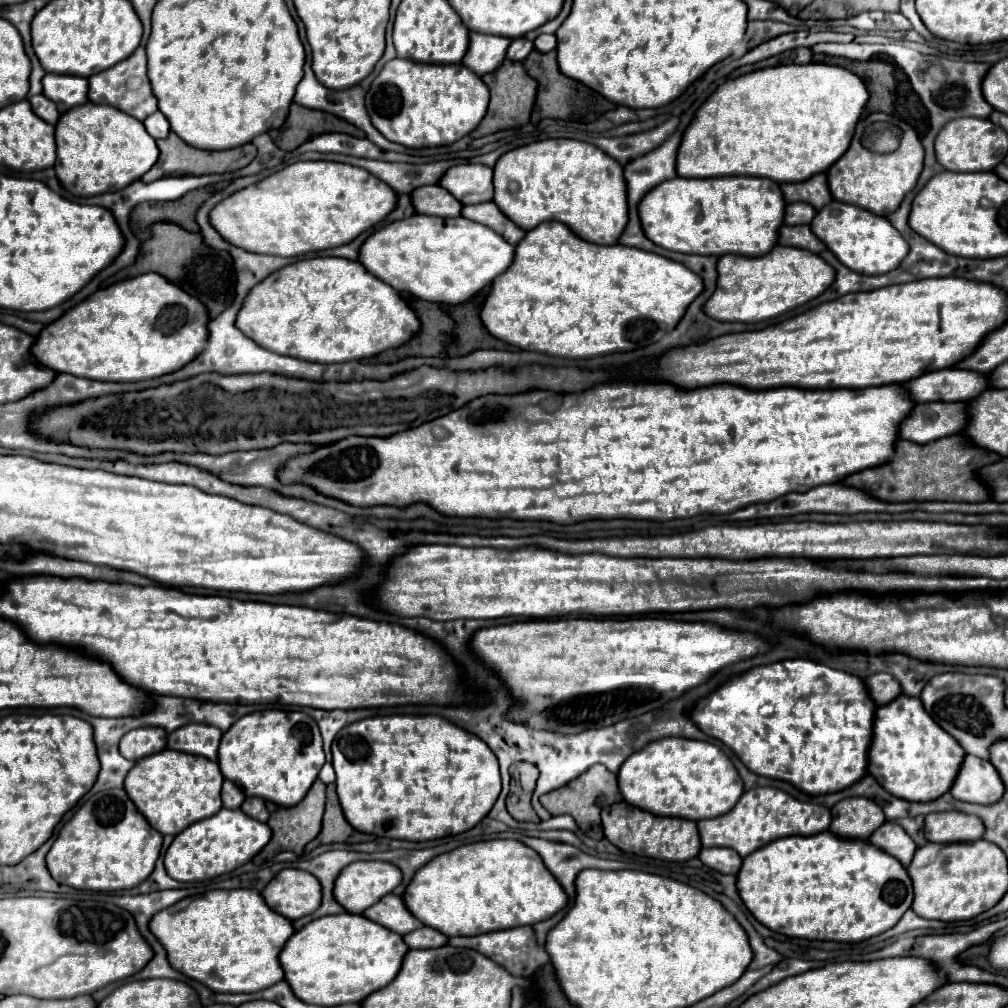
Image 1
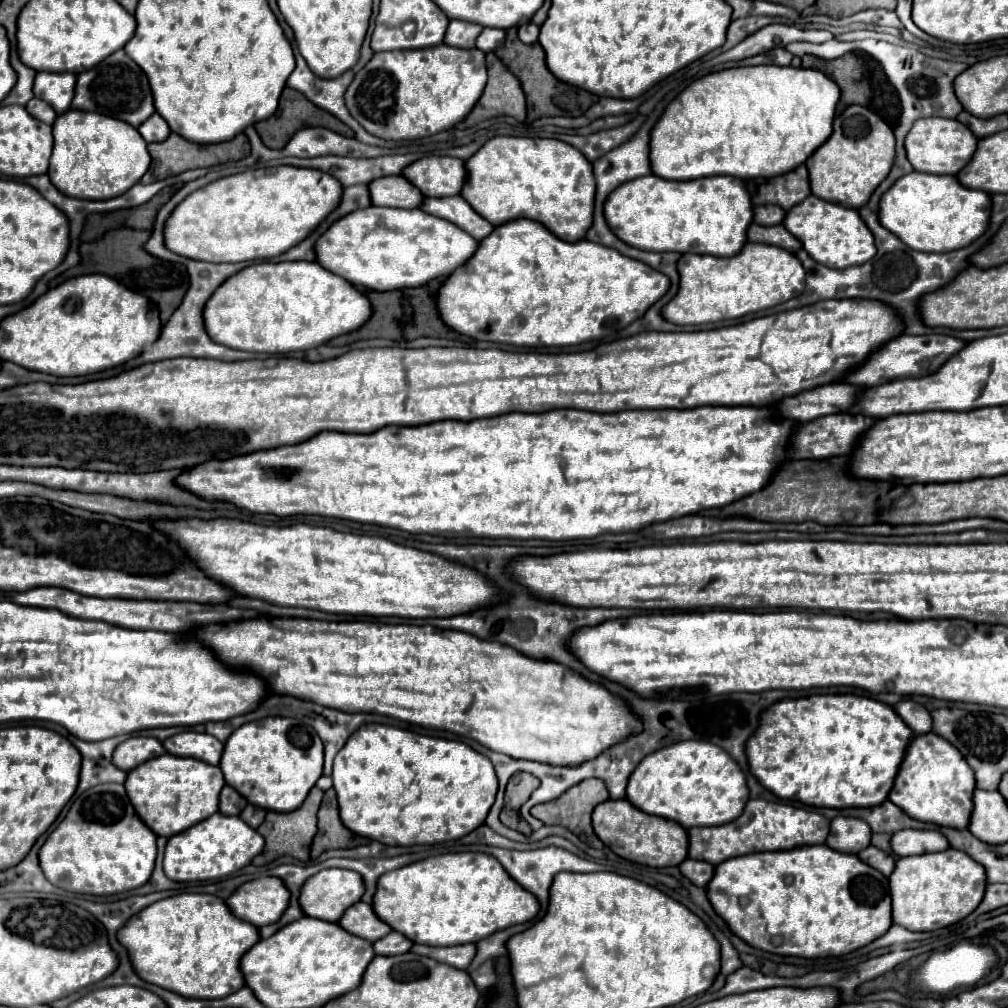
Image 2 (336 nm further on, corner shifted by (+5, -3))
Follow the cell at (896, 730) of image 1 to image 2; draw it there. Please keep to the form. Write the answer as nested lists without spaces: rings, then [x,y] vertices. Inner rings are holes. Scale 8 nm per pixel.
[[[927,733],[917,735],[911,741],[889,799],[917,821],[935,823],[939,827],[967,827],[973,807],[973,791],[975,775],[971,767],[967,767],[963,755],[959,755],[959,751],[955,751],[955,747],[951,747],[951,743],[947,743],[943,737]]]

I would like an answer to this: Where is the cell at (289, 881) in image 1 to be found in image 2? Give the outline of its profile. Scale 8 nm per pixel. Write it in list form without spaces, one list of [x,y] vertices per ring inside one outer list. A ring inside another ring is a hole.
[[[259,877],[237,887],[225,903],[237,919],[263,927],[279,921],[289,905],[289,891],[281,879]]]

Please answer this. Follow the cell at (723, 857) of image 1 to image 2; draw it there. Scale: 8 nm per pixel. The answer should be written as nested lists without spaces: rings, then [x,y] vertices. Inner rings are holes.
[[[685,859],[679,865],[679,871],[683,877],[687,877],[697,887],[705,887],[713,877],[713,865],[705,861],[695,861],[695,859]]]

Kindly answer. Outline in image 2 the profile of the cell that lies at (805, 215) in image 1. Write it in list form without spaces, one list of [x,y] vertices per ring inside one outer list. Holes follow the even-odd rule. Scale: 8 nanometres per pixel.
[[[757,205],[753,207],[753,221],[759,225],[779,225],[785,211],[779,205]]]

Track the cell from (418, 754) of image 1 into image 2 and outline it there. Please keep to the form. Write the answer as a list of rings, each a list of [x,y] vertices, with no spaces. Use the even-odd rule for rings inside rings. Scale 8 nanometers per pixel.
[[[371,723],[359,727],[359,731],[355,731],[337,753],[333,765],[333,787],[337,791],[339,815],[347,829],[385,845],[409,847],[455,841],[483,825],[495,801],[497,775],[493,763],[485,755],[473,751],[461,741],[427,737],[399,727]]]

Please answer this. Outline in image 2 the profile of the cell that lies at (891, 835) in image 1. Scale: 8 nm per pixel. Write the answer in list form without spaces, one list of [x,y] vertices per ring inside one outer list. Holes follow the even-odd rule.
[[[867,847],[867,849],[863,849],[859,855],[857,855],[863,863],[867,863],[867,865],[871,865],[871,867],[875,867],[877,871],[881,871],[883,875],[891,875],[893,873],[893,867],[895,867],[895,861],[893,861],[893,857],[891,855],[887,855],[887,853],[883,853],[881,849],[877,849],[877,847]]]

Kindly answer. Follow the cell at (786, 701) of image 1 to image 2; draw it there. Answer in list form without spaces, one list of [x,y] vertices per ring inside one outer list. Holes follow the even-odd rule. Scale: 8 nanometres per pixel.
[[[811,695],[783,699],[761,715],[761,725],[747,741],[751,773],[763,787],[781,799],[795,799],[811,807],[877,807],[881,805],[899,773],[901,761],[915,733],[903,723],[891,705],[863,695]]]

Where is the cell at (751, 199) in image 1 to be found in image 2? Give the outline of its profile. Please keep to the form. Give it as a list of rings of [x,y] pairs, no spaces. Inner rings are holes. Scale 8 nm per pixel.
[[[647,175],[621,183],[603,205],[609,229],[627,245],[655,252],[699,253],[715,257],[731,257],[739,253],[747,239],[747,227],[753,221],[751,197],[741,179],[735,177],[703,177],[693,181],[665,181]]]

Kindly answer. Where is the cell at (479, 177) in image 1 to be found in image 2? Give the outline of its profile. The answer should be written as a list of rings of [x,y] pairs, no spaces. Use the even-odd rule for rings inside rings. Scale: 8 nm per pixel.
[[[431,155],[411,163],[403,177],[425,197],[449,197],[459,195],[465,181],[465,165],[455,157]]]

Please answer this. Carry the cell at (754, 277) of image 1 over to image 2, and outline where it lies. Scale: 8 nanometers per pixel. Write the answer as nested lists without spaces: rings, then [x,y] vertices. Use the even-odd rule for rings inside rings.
[[[745,243],[733,257],[711,257],[697,253],[683,253],[677,261],[679,291],[661,309],[663,319],[677,325],[701,325],[723,319],[739,319],[779,303],[785,303],[803,293],[805,269],[789,251],[765,245]]]

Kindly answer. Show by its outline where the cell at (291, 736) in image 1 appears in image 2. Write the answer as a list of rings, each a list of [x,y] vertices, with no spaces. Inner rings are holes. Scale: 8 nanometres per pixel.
[[[269,717],[261,723],[245,723],[225,742],[225,751],[219,763],[225,783],[235,787],[251,805],[263,807],[267,811],[289,813],[295,811],[311,787],[317,783],[323,771],[323,743],[313,727],[289,717]]]

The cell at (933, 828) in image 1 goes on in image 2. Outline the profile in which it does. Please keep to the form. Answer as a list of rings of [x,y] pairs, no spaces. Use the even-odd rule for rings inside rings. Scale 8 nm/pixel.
[[[901,829],[891,835],[891,851],[897,857],[907,855],[923,855],[923,853],[935,853],[947,849],[949,843],[939,831],[919,831],[919,829]]]

